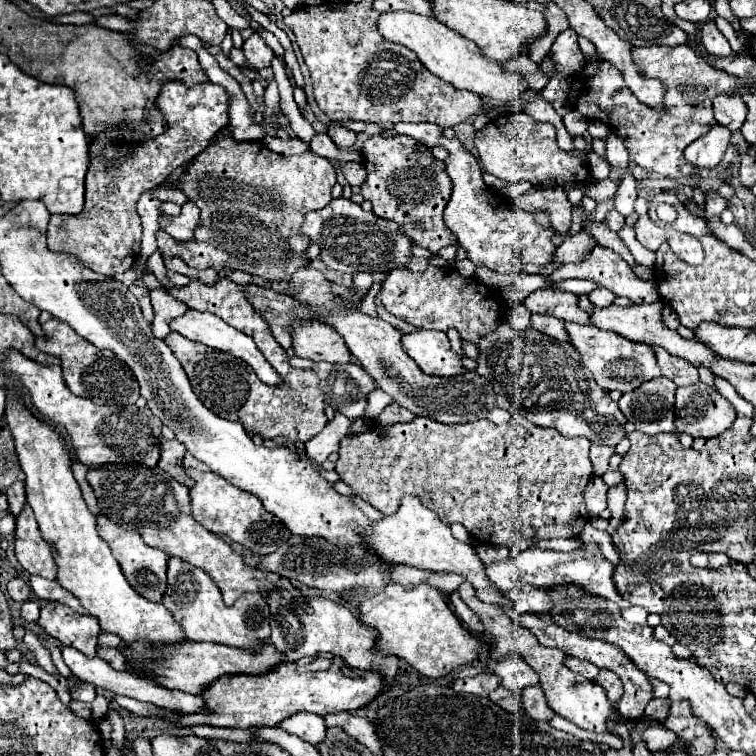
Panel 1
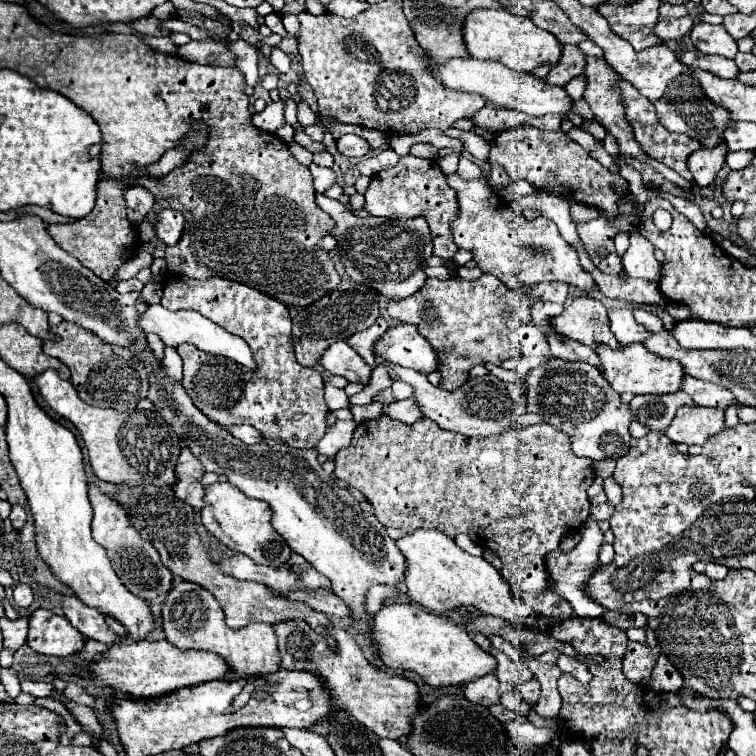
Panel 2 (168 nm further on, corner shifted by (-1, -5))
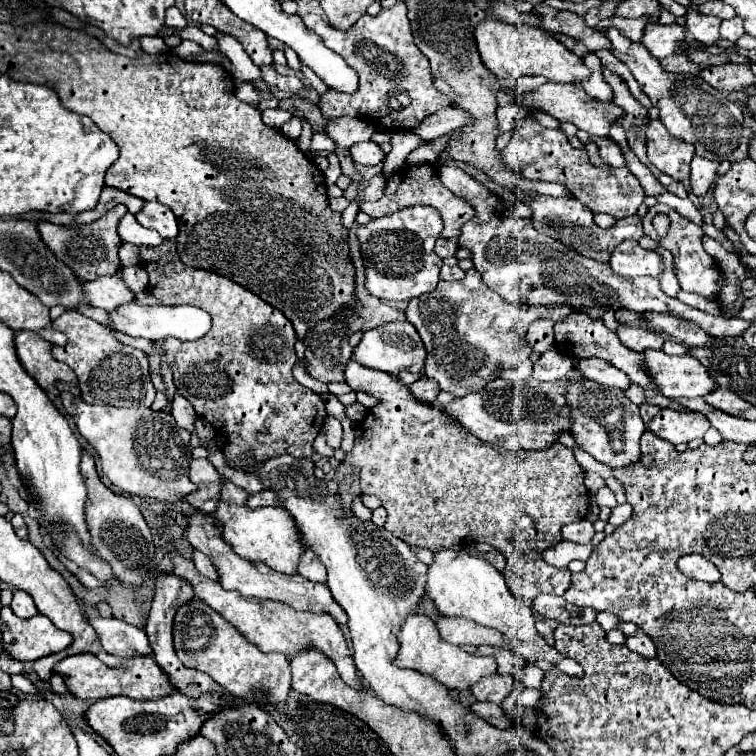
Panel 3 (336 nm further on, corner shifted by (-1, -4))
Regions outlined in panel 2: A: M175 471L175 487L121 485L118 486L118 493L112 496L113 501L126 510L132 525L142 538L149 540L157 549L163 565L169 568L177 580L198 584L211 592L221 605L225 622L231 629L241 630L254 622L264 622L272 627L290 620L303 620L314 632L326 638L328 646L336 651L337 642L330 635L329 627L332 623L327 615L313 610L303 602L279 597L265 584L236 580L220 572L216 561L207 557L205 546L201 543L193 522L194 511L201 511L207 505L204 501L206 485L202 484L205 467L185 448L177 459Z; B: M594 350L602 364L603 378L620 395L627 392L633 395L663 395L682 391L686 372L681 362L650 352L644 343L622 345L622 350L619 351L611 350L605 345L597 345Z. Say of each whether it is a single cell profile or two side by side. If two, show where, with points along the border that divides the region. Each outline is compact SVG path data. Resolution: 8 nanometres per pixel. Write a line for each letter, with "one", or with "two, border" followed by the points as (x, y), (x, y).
A: two, border (172, 488), (174, 495), (185, 501), (194, 510)
B: one

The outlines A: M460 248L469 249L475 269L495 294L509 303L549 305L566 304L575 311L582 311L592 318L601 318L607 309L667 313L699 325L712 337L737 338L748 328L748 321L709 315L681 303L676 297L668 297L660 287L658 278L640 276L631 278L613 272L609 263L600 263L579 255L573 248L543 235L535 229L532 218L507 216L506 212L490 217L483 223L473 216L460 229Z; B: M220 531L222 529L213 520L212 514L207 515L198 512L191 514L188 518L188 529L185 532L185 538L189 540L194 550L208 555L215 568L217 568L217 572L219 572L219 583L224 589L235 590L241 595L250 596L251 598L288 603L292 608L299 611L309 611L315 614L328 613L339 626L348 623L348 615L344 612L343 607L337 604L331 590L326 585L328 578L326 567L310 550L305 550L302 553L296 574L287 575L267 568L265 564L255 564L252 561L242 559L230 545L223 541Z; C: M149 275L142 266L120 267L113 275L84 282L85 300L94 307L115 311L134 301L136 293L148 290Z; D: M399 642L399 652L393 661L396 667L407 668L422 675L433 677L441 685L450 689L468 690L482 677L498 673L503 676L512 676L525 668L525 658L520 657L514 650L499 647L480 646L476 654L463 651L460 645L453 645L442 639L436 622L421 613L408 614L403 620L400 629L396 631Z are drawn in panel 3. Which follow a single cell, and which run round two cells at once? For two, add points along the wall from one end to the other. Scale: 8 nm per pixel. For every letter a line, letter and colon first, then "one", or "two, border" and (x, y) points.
A: one
B: two, border (296, 574), (314, 582), (325, 583)
C: two, border (115, 274), (118, 274), (125, 281), (128, 288), (134, 294)
D: two, border (476, 654), (490, 655), (497, 665), (498, 672)

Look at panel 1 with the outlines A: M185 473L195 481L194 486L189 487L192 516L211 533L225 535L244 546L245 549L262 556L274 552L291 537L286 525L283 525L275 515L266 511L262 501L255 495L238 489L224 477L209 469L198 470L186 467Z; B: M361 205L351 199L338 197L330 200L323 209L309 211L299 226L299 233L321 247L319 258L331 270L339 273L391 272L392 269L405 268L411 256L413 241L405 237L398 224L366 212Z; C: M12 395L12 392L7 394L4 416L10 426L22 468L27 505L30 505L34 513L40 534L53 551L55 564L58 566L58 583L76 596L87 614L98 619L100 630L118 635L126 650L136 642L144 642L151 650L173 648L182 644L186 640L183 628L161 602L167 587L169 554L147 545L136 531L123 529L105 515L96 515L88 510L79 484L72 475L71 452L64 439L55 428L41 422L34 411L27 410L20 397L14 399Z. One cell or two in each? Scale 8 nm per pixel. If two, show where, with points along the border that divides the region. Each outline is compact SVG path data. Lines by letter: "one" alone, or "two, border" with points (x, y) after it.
A: one
B: one
C: two, border (97, 515), (97, 532), (109, 547), (127, 582), (141, 596), (160, 602)

